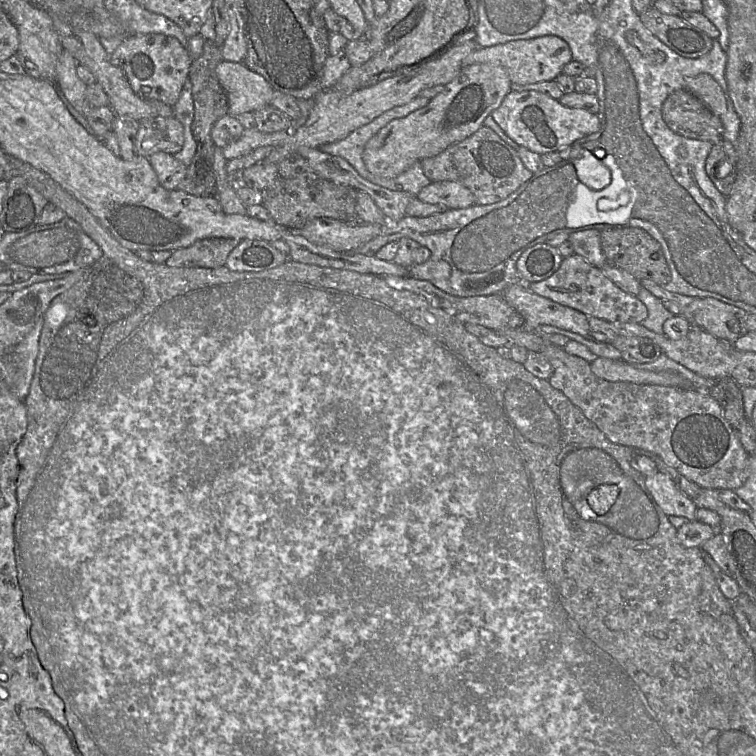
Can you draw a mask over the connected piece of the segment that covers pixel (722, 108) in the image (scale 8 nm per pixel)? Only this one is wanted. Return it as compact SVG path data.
M701 73L686 77L684 89L697 97L716 116L721 116L727 111L728 93L723 91L711 75Z

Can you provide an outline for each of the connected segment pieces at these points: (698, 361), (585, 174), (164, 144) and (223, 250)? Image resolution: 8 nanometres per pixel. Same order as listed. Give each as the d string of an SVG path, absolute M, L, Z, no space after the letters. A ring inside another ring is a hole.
M613 321L611 322L611 326L617 335L638 336L651 339L660 347L662 353L667 355L670 359L702 377L708 379L718 379L727 376L731 377L733 343L720 340L700 327L692 326L683 338L672 340L665 334L657 334L647 329L642 323Z
M581 146L573 147L570 158L577 158L574 161L577 177L581 183L590 189L601 190L610 184L610 170L592 152Z
M156 116L139 121L134 150L136 155L149 158L156 152L174 155L184 146L184 128L175 118Z
M207 238L176 249L165 262L171 267L217 268L225 265L228 255L240 243L232 238Z

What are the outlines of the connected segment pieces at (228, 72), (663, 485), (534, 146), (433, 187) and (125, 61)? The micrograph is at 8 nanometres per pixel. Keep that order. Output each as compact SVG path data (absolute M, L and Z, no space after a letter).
M223 60L216 67L216 75L227 94L229 114L238 116L271 104L275 90L262 75L249 70L243 62Z
M662 471L645 476L645 486L659 508L669 516L681 516L689 521L696 519L698 508L693 499L682 493L673 480Z
M510 91L503 99L502 103L491 113L494 121L519 146L525 147L532 152L545 154L558 151L563 147L571 145L578 139L599 131L601 123L599 117L582 108L565 107L551 96L538 91Z
M454 181L431 182L416 198L429 204L444 205L448 209L468 208L476 204L472 192Z
M159 33L129 35L110 55L111 64L124 72L133 92L139 98L160 101L172 107L178 101L188 79L192 61L187 48L176 38Z

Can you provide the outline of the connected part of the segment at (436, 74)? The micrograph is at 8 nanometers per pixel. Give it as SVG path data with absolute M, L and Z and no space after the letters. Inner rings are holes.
M475 40L460 45L453 44L439 58L350 94L340 92L333 87L322 90L313 98L313 107L305 124L290 136L287 143L274 146L263 161L279 163L289 155L298 154L300 147L318 148L324 144L343 140L351 132L370 123L384 112L410 102L418 96L421 90L435 85L448 84L461 72L463 59L477 48L479 46Z

